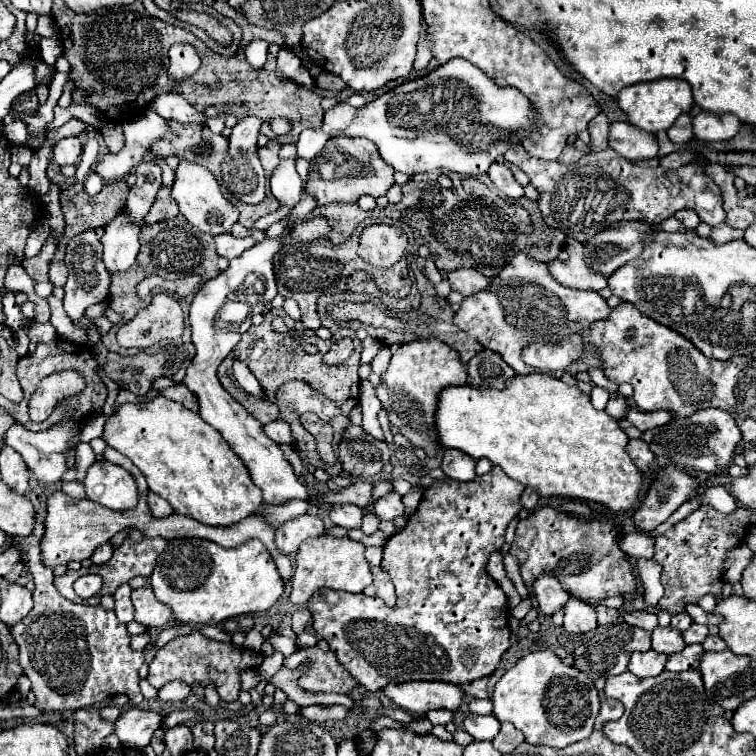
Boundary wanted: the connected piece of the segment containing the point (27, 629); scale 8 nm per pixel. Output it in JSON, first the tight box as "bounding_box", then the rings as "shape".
{"bounding_box":[11,546,145,712],"shape":[[[39,546],[27,548],[27,568],[35,582],[35,606],[27,614],[27,618],[11,626],[11,636],[19,646],[19,664],[33,684],[33,694],[37,698],[33,706],[37,706],[41,712],[67,712],[99,704],[115,694],[127,694],[131,704],[139,706],[145,700],[139,690],[139,668],[145,662],[145,652],[137,652],[131,648],[127,624],[119,622],[113,610],[103,610],[103,606],[73,604],[67,598],[63,598],[53,584],[53,570],[41,564]]]}

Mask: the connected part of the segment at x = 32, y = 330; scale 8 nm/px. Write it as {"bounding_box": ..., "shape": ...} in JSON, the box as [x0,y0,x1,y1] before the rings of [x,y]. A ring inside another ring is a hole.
{"bounding_box":[29,324,57,344],"shape":[[[31,324],[29,326],[29,340],[31,342],[35,342],[35,344],[39,344],[39,342],[53,342],[55,338],[57,338],[57,332],[55,332],[55,328],[53,328],[53,324]]]}

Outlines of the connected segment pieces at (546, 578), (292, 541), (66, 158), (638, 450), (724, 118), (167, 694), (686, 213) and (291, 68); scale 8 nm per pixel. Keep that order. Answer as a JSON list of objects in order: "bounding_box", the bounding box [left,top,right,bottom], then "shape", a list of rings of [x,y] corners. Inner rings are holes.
[{"bounding_box":[533,574,569,616],"shape":[[[541,574],[533,582],[533,594],[537,600],[537,608],[547,616],[551,616],[555,610],[565,606],[565,602],[569,600],[569,594],[561,588],[559,580],[549,574]]]},{"bounding_box":[275,514,325,556],"shape":[[[305,514],[299,518],[293,518],[279,526],[275,530],[275,544],[283,550],[287,556],[295,556],[299,550],[299,544],[307,538],[315,538],[325,534],[325,524],[321,518]]]},{"bounding_box":[53,136,83,166],"shape":[[[77,136],[71,138],[63,138],[55,144],[53,148],[53,158],[57,166],[65,166],[65,164],[79,164],[79,156],[83,150],[83,142]]]},{"bounding_box":[627,440,653,470],"shape":[[[629,440],[627,444],[627,454],[635,462],[639,470],[647,470],[653,462],[653,454],[649,450],[649,445],[643,440]]]},{"bounding_box":[693,110,741,142],"shape":[[[705,110],[693,118],[693,132],[695,138],[703,142],[721,142],[731,140],[739,130],[741,122],[733,114],[707,114]]]},{"bounding_box":[157,680,191,702],"shape":[[[179,680],[165,684],[159,689],[157,697],[162,702],[175,702],[184,700],[191,693],[191,686]]]},{"bounding_box":[675,210,701,230],"shape":[[[679,210],[679,212],[675,214],[675,218],[677,218],[687,230],[695,230],[697,224],[701,222],[699,216],[695,214],[695,210]]]},{"bounding_box":[277,48,315,88],"shape":[[[281,48],[279,54],[277,54],[277,70],[283,78],[291,80],[291,82],[297,82],[305,88],[313,88],[315,86],[315,80],[311,78],[309,70],[301,64],[301,60],[289,50],[289,48]]]}]

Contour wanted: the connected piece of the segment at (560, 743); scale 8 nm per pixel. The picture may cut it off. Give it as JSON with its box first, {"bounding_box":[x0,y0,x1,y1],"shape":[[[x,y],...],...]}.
{"bounding_box":[493,650,599,748],"shape":[[[539,650],[523,656],[505,676],[495,684],[493,714],[499,722],[515,724],[529,744],[545,744],[565,748],[579,742],[593,732],[593,722],[599,712],[599,692],[593,680],[569,666],[549,650]]]}

